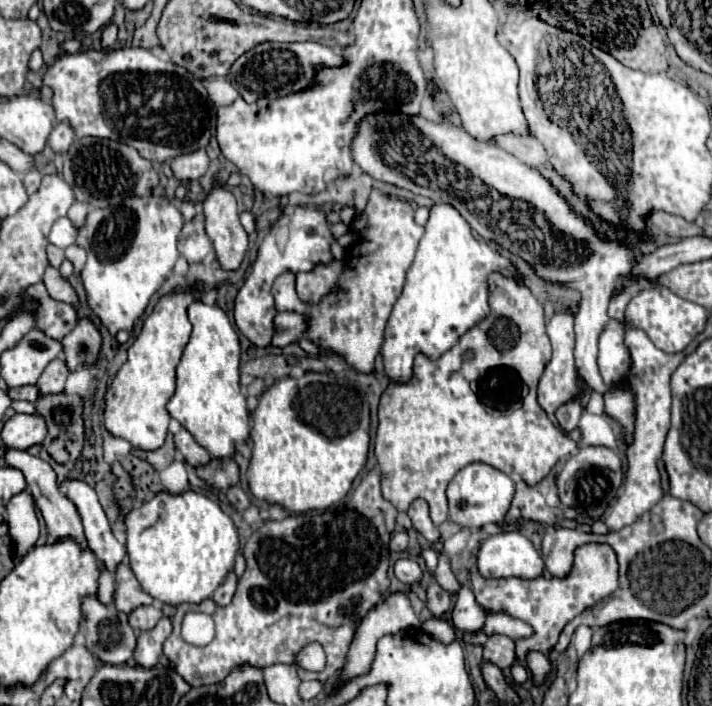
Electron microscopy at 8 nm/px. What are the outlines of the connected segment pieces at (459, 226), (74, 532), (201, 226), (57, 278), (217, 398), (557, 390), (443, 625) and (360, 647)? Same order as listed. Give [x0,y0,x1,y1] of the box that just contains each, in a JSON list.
[[381,204,523,382],[5,450,87,548],[179,214,211,264],[43,268,79,306],[167,300,249,458],[539,312,581,416],[422,617,455,644],[341,592,421,682]]

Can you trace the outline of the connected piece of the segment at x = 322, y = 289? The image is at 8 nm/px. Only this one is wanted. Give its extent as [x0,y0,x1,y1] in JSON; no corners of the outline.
[297,260,343,304]

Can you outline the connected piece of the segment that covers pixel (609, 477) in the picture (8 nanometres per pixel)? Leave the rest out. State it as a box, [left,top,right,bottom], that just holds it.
[557,446,623,520]

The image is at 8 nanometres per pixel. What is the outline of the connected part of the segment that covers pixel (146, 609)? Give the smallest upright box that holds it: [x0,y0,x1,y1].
[129,604,163,630]

